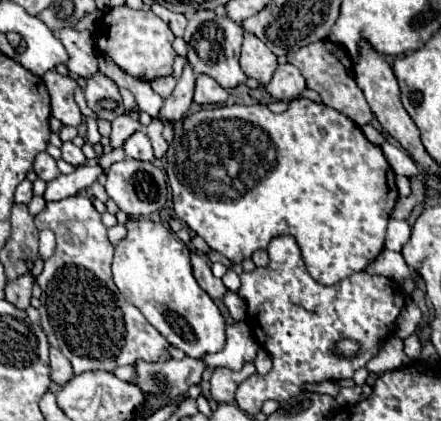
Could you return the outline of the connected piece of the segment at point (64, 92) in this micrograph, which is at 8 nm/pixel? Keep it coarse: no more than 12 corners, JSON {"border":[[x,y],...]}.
{"border":[[48,71],[42,79],[52,97],[52,115],[78,127],[76,79]]}

